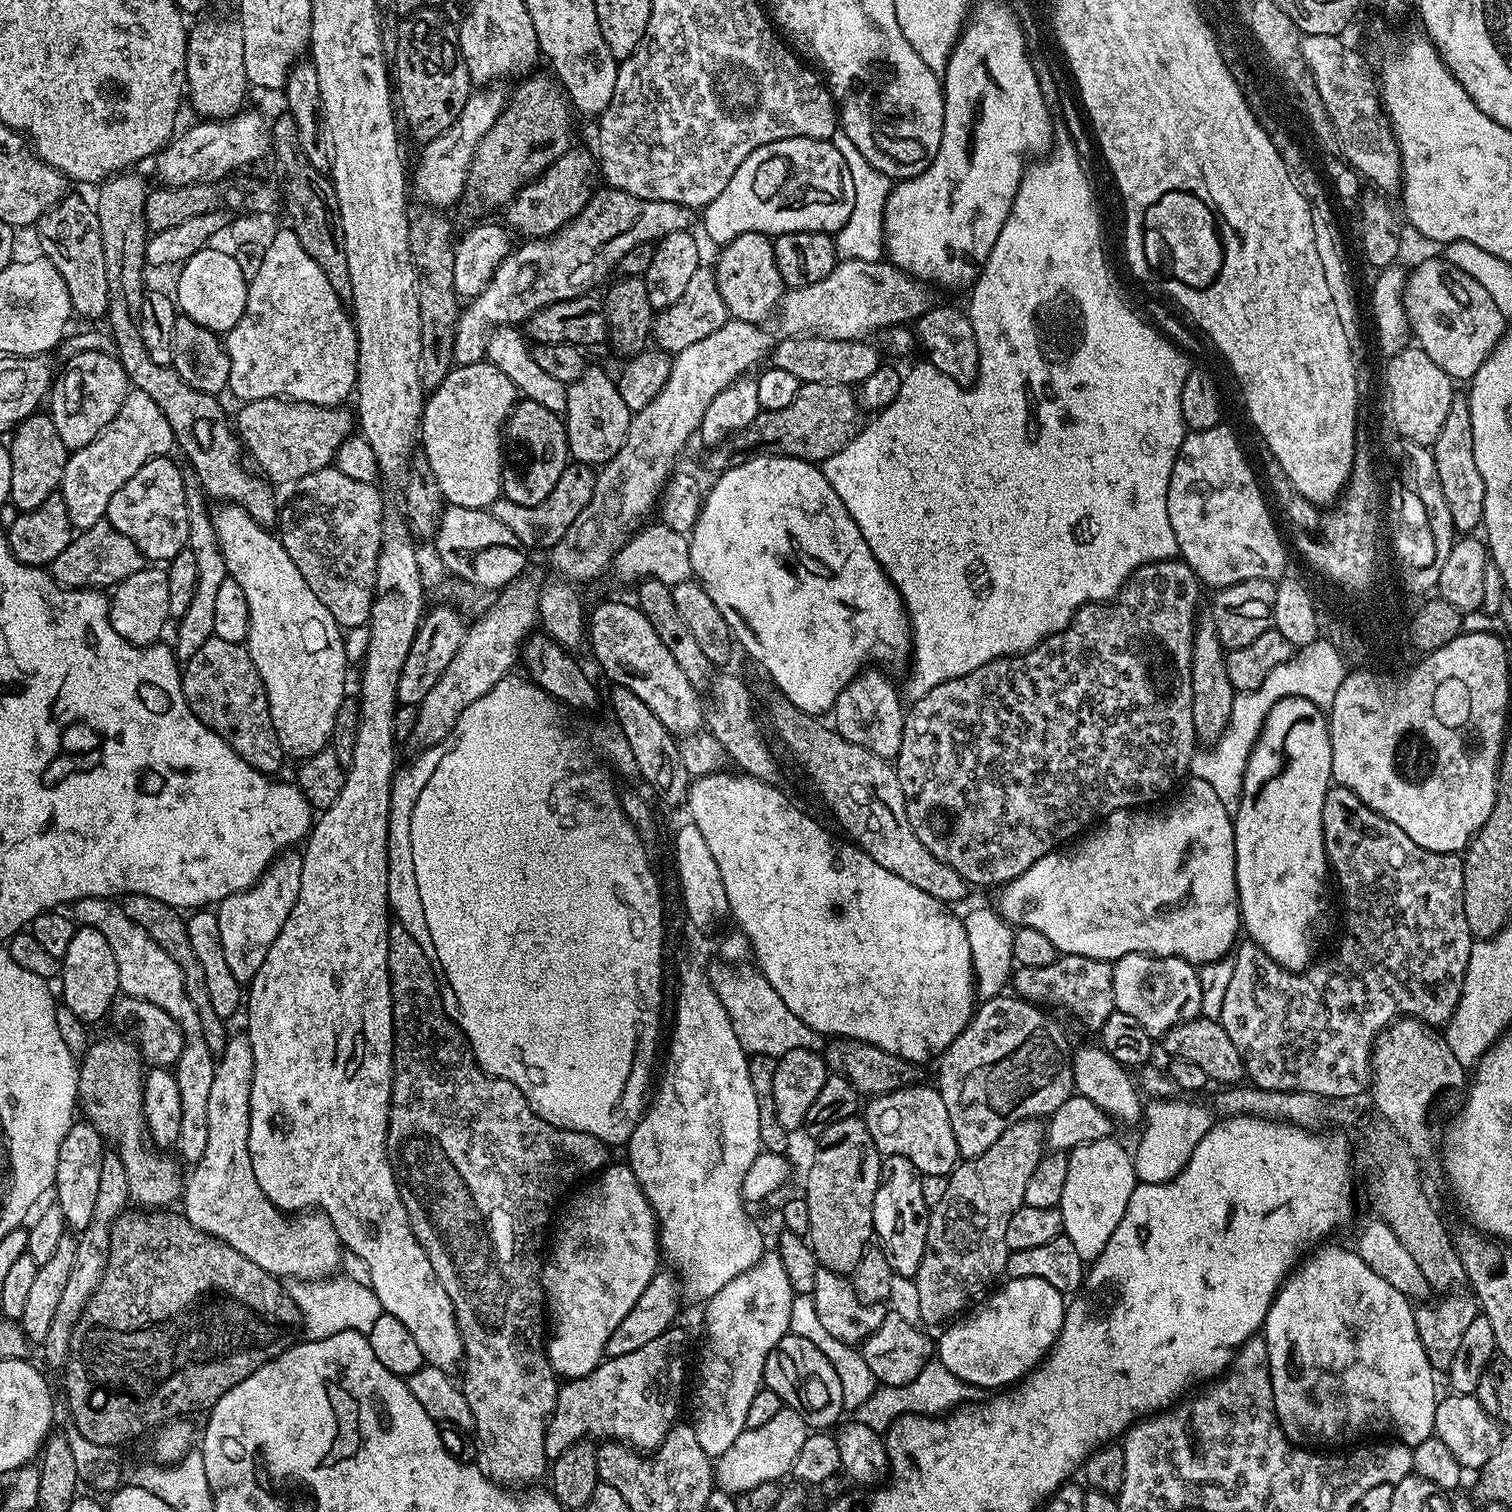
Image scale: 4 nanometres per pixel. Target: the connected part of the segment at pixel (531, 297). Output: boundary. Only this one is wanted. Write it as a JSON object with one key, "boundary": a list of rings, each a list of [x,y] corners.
{"boundary":[[[536,238],[525,241],[524,246],[517,251],[511,251],[499,264],[490,283],[469,303],[469,308],[467,305],[460,317],[460,323],[457,324],[455,346],[452,347],[453,359],[457,365],[477,363],[476,326],[482,326],[485,322],[496,328],[516,326],[530,319],[538,308],[535,289],[540,288],[540,280],[536,280],[540,272],[536,272],[536,268],[540,268],[540,264],[536,264]]]}

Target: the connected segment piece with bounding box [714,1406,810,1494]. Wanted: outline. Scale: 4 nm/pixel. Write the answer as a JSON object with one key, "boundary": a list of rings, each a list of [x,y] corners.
{"boundary":[[[781,1406],[770,1422],[745,1428],[738,1438],[734,1438],[730,1450],[723,1452],[715,1461],[715,1483],[729,1494],[739,1494],[754,1486],[762,1486],[762,1482],[783,1481],[783,1476],[791,1473],[792,1463],[798,1458],[798,1450],[802,1450],[802,1442],[806,1442],[810,1431],[810,1425],[800,1416],[803,1415],[797,1409]]]}

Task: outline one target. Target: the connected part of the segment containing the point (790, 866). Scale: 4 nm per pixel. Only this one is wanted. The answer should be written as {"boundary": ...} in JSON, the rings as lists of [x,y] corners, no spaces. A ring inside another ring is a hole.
{"boundary":[[[715,772],[709,776],[698,776],[691,781],[688,790],[688,799],[686,801],[686,809],[690,815],[691,823],[698,826],[698,830],[702,830],[702,838],[706,842],[707,849],[710,850],[710,854],[714,856],[714,862],[718,864],[718,874],[722,874],[722,886],[726,886],[726,902],[728,903],[728,910],[731,919],[736,919],[736,928],[742,933],[743,937],[747,940],[747,947],[750,949],[751,955],[756,955],[755,967],[759,973],[764,976],[766,982],[770,984],[778,992],[778,998],[782,1001],[806,1024],[806,1026],[812,1028],[812,1031],[816,1034],[821,1032],[830,1032],[829,1035],[838,1038],[847,1038],[849,1040],[861,1040],[867,1044],[874,1045],[875,1048],[880,1048],[883,1052],[889,1052],[892,1056],[899,1056],[901,1060],[911,1062],[913,1064],[920,1064],[923,1060],[928,1060],[939,1057],[950,1046],[950,1042],[954,1042],[954,1038],[958,1038],[958,1034],[962,1034],[962,1030],[973,1018],[974,1015],[974,1003],[972,999],[977,999],[977,989],[974,987],[974,969],[973,969],[973,957],[974,949],[972,950],[973,942],[970,939],[970,935],[964,928],[963,919],[958,915],[955,916],[955,911],[949,910],[945,905],[941,904],[939,900],[930,898],[930,894],[926,894],[922,890],[918,890],[918,886],[910,886],[910,882],[906,882],[906,878],[898,878],[898,874],[894,874],[890,870],[886,870],[882,866],[878,866],[878,862],[874,862],[874,858],[870,858],[867,854],[857,848],[855,844],[851,842],[843,842],[839,844],[818,821],[812,816],[807,816],[800,808],[795,808],[786,797],[779,791],[781,790],[777,785],[767,784],[761,780],[755,780],[752,776],[745,776],[743,774],[735,774],[736,776],[730,776],[728,772]]]}

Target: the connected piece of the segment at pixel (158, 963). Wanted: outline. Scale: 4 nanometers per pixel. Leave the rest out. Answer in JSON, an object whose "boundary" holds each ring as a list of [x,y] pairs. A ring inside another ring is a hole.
{"boundary":[[[82,898],[71,905],[70,915],[77,925],[90,926],[110,942],[110,950],[114,950],[114,962],[118,962],[118,982],[120,992],[134,999],[144,999],[154,1006],[160,1007],[173,1019],[180,1028],[184,1039],[184,1048],[174,1063],[174,1075],[180,1099],[180,1129],[176,1139],[175,1151],[180,1151],[181,1161],[199,1160],[202,1150],[206,1150],[206,1110],[210,1102],[210,1086],[214,1071],[214,1057],[206,1046],[206,1038],[202,1034],[202,1022],[198,1022],[198,1010],[194,1010],[194,1002],[186,994],[186,986],[182,978],[182,970],[178,970],[178,962],[146,934],[142,926],[130,922],[126,918],[123,907],[115,899]]]}

